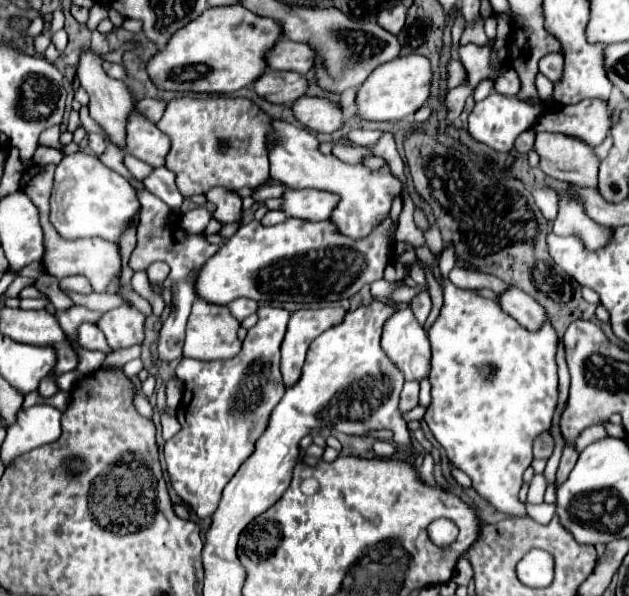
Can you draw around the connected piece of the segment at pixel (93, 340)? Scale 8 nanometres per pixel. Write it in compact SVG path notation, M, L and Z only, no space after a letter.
M82 323L80 325L80 329L78 329L78 341L86 349L98 349L98 351L102 351L106 355L112 353L112 349L106 343L104 333L102 331L96 331L94 323Z

